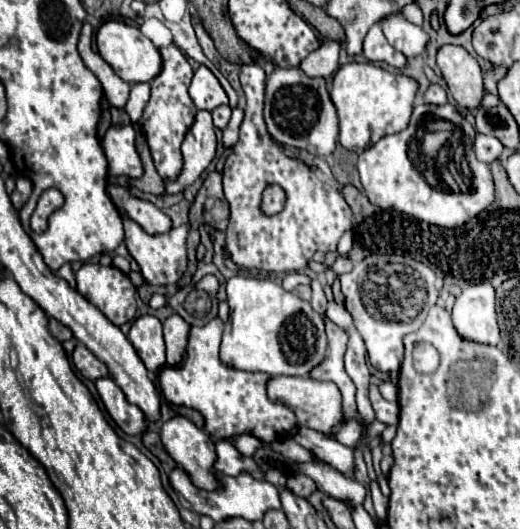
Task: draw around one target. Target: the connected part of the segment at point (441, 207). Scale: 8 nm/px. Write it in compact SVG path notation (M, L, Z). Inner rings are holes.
M415 105L413 115L411 115L411 123L405 131L383 137L381 141L377 141L375 145L371 145L369 149L365 149L359 155L357 161L357 169L359 169L359 177L361 177L361 185L365 189L365 195L369 197L369 201L377 207L383 209L397 209L401 213L409 213L411 217L417 217L425 223L437 225L437 227L461 227L465 225L469 219L477 217L485 207L489 207L493 203L493 177L491 177L491 169L487 163L477 161L475 151L471 149L471 139L475 139L475 129L471 127L471 123L465 121L465 117L453 107L453 105ZM423 117L437 117L437 119L447 119L451 123L457 123L457 127L463 127L465 139L467 139L467 159L469 159L469 167L473 173L473 189L469 193L443 193L433 189L425 177L415 169L413 161L409 159L409 141L415 137L419 121Z

